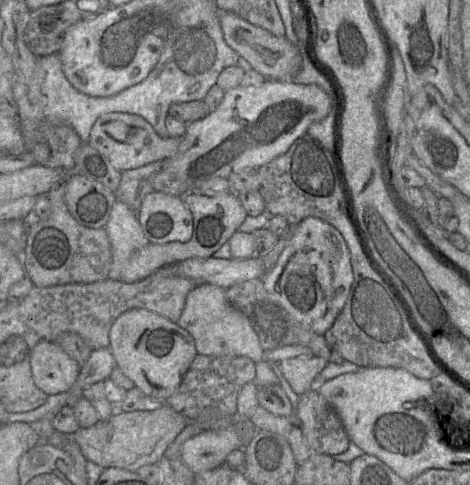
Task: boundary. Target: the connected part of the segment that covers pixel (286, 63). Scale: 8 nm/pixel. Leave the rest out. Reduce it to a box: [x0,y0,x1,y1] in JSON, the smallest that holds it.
[218,8,303,81]

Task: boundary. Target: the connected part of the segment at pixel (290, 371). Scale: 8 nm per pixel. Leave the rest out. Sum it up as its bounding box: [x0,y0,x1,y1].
[279,356,328,395]

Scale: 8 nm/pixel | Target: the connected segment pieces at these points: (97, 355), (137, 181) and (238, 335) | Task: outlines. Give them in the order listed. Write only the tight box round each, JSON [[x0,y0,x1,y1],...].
[[70,348,116,393],[115,161,164,215],[176,284,264,363]]

